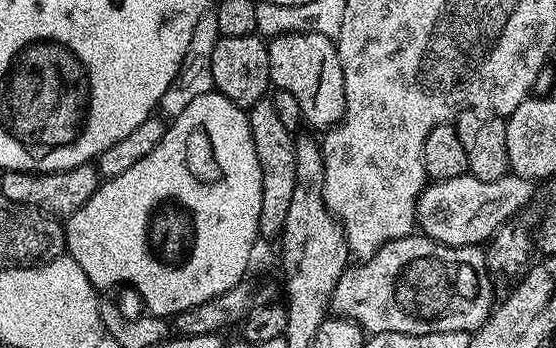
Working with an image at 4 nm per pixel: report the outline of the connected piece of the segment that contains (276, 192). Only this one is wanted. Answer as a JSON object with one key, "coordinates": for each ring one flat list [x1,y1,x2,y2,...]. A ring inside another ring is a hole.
{"coordinates":[[270,98,258,100,247,112,247,121,253,134,253,146,257,150,257,162,261,166,261,218,260,237,278,237,285,226,285,214,289,214,289,202,293,198,293,186,297,186,296,137,281,123]]}

